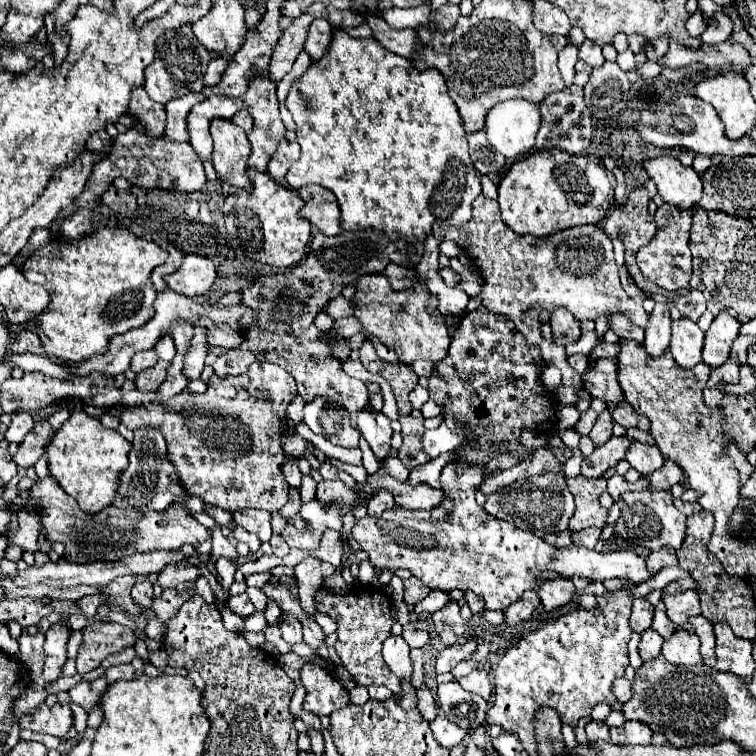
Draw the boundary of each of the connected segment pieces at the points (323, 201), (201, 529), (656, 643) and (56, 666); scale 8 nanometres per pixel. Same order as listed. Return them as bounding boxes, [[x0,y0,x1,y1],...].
[[300,185,342,235],[28,475,210,563],[638,629,664,661],[42,623,70,681]]

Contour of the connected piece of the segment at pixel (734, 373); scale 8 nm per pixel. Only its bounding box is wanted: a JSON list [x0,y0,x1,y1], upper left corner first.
[708,359,740,387]

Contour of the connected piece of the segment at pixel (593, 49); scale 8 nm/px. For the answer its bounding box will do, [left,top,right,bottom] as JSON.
[578,39,604,67]

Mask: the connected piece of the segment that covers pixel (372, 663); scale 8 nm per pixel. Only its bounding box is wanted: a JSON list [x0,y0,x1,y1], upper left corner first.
[316,587,402,697]

